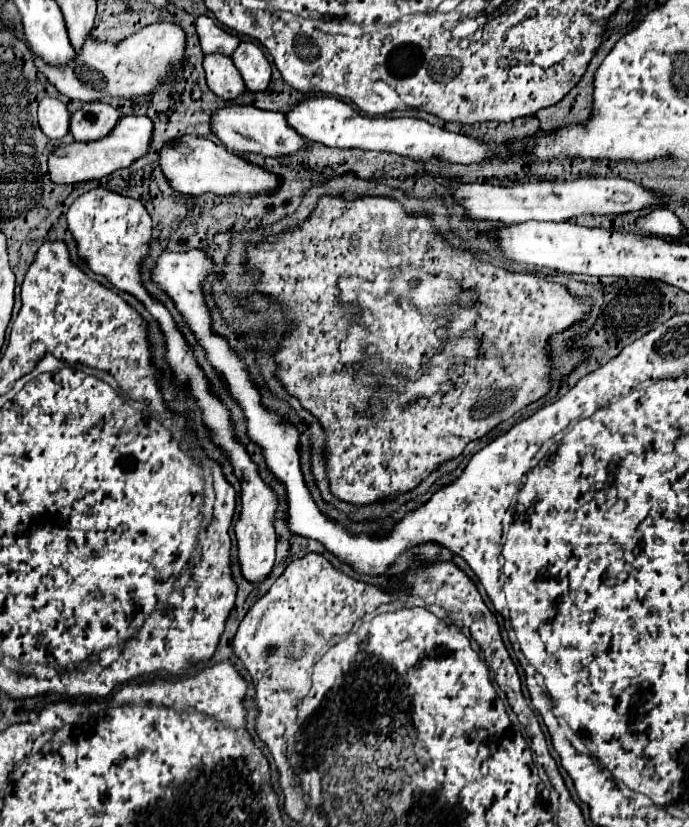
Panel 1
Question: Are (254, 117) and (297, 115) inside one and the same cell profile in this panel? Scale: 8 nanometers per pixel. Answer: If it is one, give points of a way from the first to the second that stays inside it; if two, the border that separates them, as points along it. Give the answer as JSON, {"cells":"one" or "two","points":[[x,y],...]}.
{"cells":"two","points":[[283,114],[285,116],[285,121],[288,123],[288,126],[292,130],[295,130],[298,134],[300,134],[302,138],[305,138],[307,141]]}

